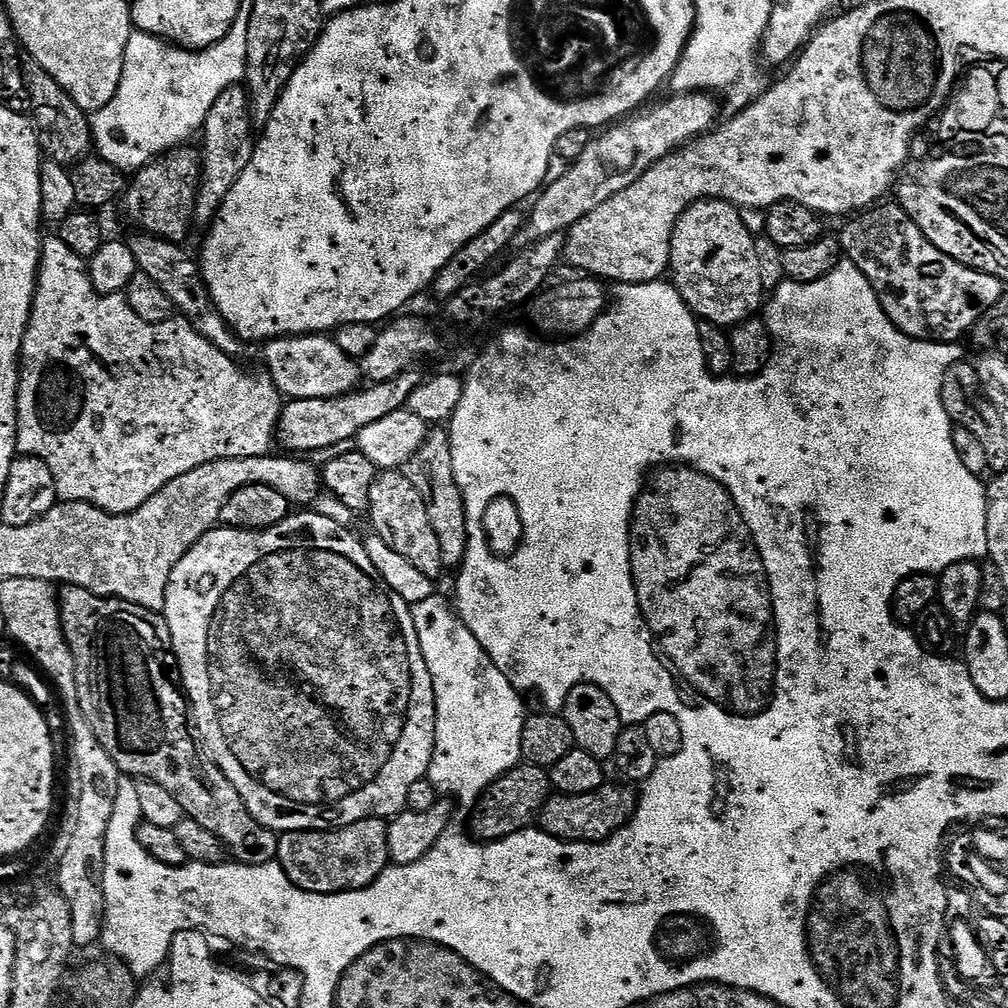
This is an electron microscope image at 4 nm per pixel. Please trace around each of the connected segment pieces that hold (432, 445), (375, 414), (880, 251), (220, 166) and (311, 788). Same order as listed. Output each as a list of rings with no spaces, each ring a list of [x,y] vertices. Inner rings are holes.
[[[440,426],[433,427],[418,446],[417,452],[403,464],[402,471],[406,478],[410,478],[414,490],[422,494],[422,502],[426,502],[426,514],[430,517],[430,526],[434,526],[434,534],[438,534],[438,546],[442,546],[442,562],[445,569],[456,570],[464,561],[468,535],[464,499],[454,478],[451,449],[447,431]]]
[[[405,370],[389,380],[369,383],[369,388],[361,387],[359,390],[347,392],[345,396],[288,400],[281,407],[280,421],[276,423],[279,447],[281,444],[284,447],[281,449],[292,454],[324,452],[327,448],[336,447],[339,449],[344,446],[339,444],[357,437],[364,427],[386,418],[386,414],[401,411],[407,405],[412,391],[422,383],[422,376],[412,371]]]
[[[888,203],[861,211],[847,221],[849,224],[838,232],[843,255],[854,266],[858,266],[862,274],[866,274],[882,310],[886,310],[890,322],[894,322],[894,326],[898,326],[902,334],[915,340],[934,340],[938,344],[963,341],[963,336],[965,339],[971,333],[984,313],[989,312],[1006,295],[1005,281],[942,254],[942,250],[931,244],[920,227],[904,213],[899,203]]]
[[[243,87],[227,88],[218,94],[218,102],[210,106],[210,114],[204,119],[202,137],[204,148],[202,152],[202,175],[200,177],[200,195],[194,200],[194,220],[198,225],[211,225],[216,219],[217,211],[226,194],[234,186],[234,182],[246,170],[250,158],[256,149],[257,137],[252,136],[252,108],[248,104],[248,93]]]
[[[300,510],[297,512],[300,512],[297,516],[296,513],[289,514],[285,520],[278,522],[267,530],[233,530],[217,526],[211,532],[207,532],[184,555],[182,562],[178,562],[178,566],[174,566],[174,570],[170,574],[170,582],[166,586],[166,602],[162,613],[164,621],[170,626],[170,638],[172,639],[170,651],[176,658],[178,676],[182,681],[182,688],[186,693],[187,703],[190,705],[190,716],[194,721],[194,728],[198,733],[199,739],[203,741],[206,748],[206,743],[208,743],[209,749],[207,748],[207,751],[210,753],[211,759],[226,774],[226,778],[230,778],[234,790],[238,790],[242,802],[246,802],[246,810],[250,810],[252,817],[258,822],[262,822],[262,826],[271,828],[277,834],[285,832],[326,832],[329,828],[350,826],[354,822],[362,822],[371,816],[377,818],[399,816],[401,812],[405,811],[403,806],[400,805],[400,792],[405,792],[407,796],[410,794],[408,776],[416,776],[419,780],[427,777],[428,767],[434,754],[434,742],[436,741],[436,695],[434,694],[434,682],[430,678],[430,670],[426,666],[426,658],[422,658],[422,646],[418,646],[418,630],[414,630],[414,618],[412,617],[410,605],[402,598],[398,598],[398,594],[394,594],[394,590],[390,590],[390,586],[386,586],[382,574],[378,574],[378,570],[374,570],[374,562],[370,562],[370,554],[366,554],[364,540],[361,537],[356,537],[352,533],[354,531],[351,527],[339,525],[338,522],[334,522],[330,517],[324,517],[315,510]]]

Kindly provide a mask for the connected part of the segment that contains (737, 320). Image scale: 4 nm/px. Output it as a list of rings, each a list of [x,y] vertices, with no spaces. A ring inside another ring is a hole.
[[[697,200],[696,203],[691,204],[678,218],[678,222],[674,226],[672,241],[670,242],[670,258],[672,259],[670,265],[671,283],[676,285],[678,294],[683,298],[691,312],[699,317],[701,321],[709,320],[710,323],[717,324],[718,327],[724,328],[723,330],[731,329],[732,325],[740,324],[743,320],[755,317],[757,313],[759,313],[756,311],[758,311],[759,308],[761,311],[762,305],[766,300],[766,292],[764,296],[764,272],[760,269],[760,256],[756,253],[756,240],[752,237],[751,230],[744,225],[744,220],[740,216],[743,216],[741,209],[737,208],[734,204],[728,203],[727,200]]]

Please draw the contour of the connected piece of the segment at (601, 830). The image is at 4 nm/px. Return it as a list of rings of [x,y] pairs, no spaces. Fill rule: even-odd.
[[[606,782],[599,792],[590,794],[553,794],[542,806],[538,827],[540,831],[559,840],[580,840],[584,844],[594,844],[597,840],[607,840],[617,830],[628,825],[628,821],[636,813],[637,799],[637,789],[624,782],[620,782],[620,785]]]

